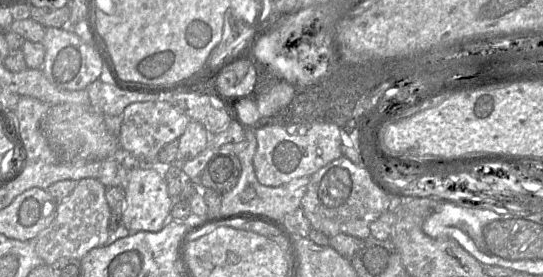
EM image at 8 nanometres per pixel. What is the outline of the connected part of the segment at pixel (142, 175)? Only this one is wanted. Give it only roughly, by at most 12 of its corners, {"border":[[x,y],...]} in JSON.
{"border":[[129,166],[122,220],[160,231],[175,199],[158,166]]}

